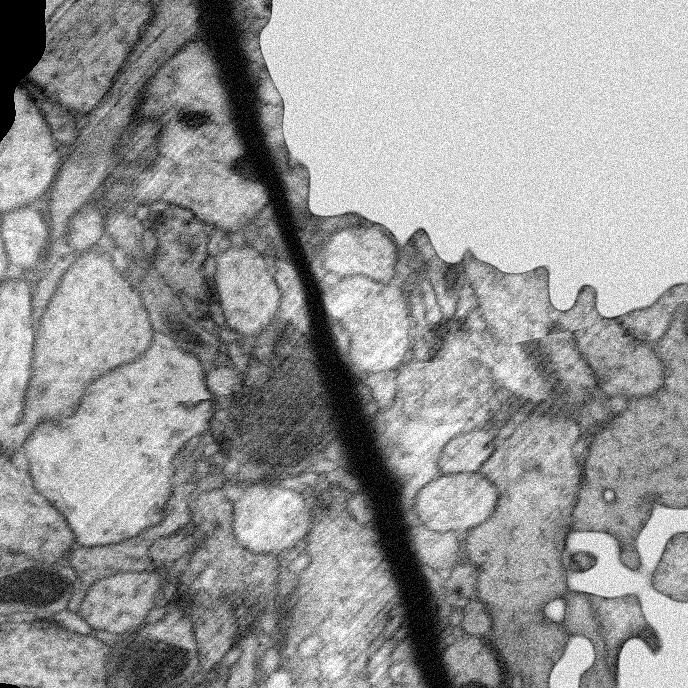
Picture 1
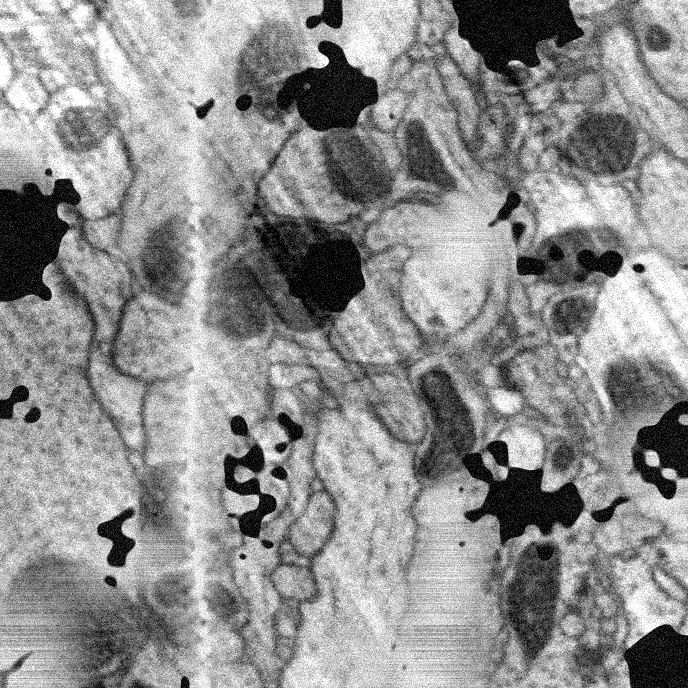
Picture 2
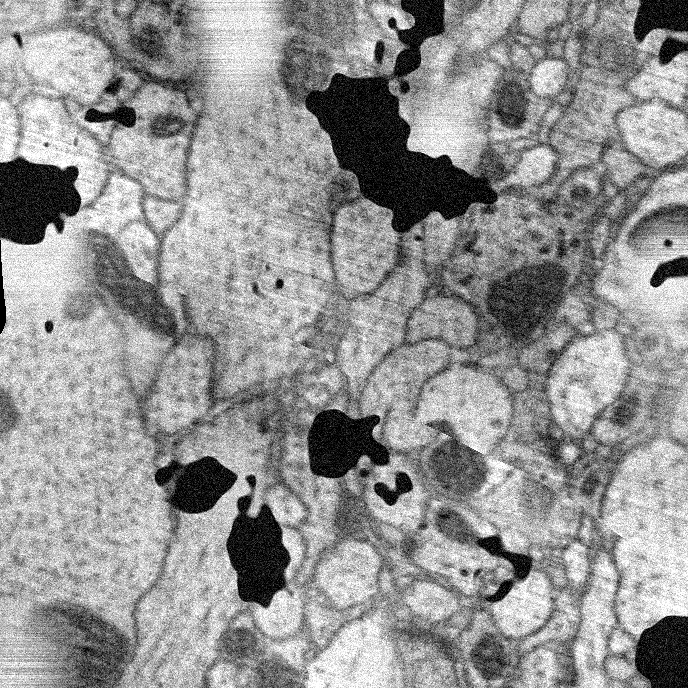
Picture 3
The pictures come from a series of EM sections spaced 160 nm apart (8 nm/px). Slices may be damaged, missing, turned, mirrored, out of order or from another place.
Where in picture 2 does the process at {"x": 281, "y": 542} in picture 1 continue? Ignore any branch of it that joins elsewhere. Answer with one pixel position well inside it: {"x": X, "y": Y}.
{"x": 520, "y": 451}

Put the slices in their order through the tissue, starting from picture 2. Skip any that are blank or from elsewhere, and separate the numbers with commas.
2, 3, 1

